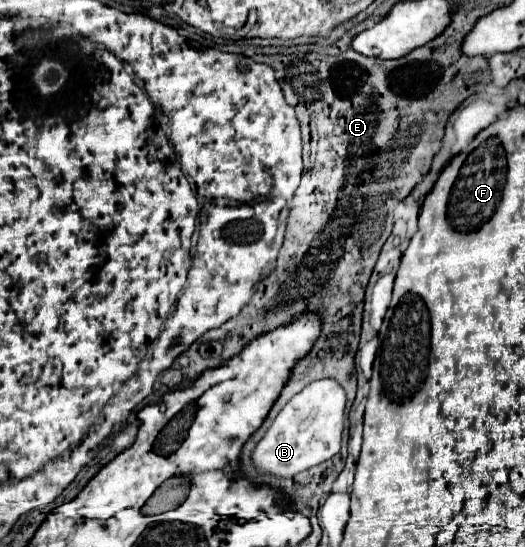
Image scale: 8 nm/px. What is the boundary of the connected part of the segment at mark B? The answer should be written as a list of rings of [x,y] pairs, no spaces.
[[[332,378],[308,384],[280,410],[266,436],[258,442],[252,454],[256,468],[274,476],[292,476],[336,456],[345,429],[346,402],[344,388]]]

